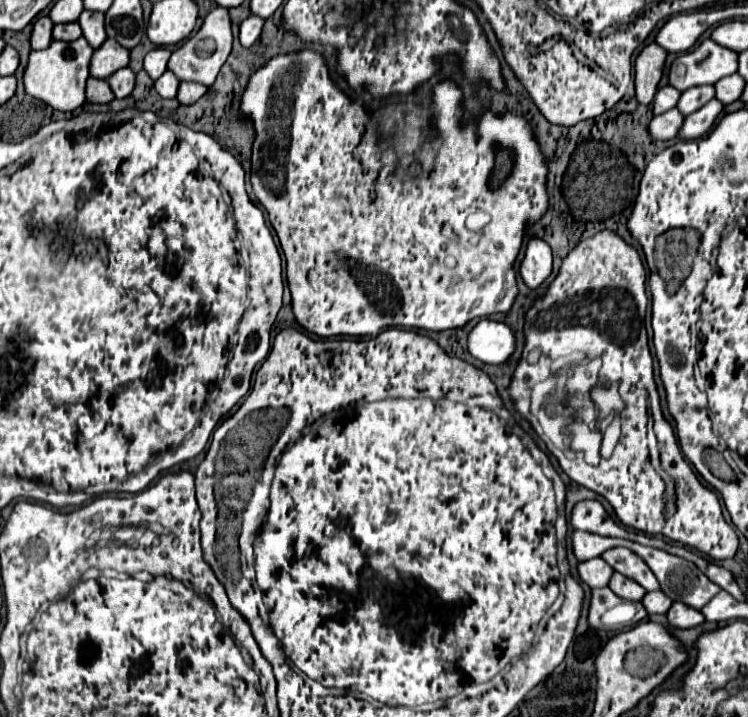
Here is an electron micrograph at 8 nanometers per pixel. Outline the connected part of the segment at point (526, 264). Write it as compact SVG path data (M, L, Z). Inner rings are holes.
M529 235L525 257L519 263L519 275L523 277L525 285L537 289L551 275L551 267L553 267L551 247L539 237Z

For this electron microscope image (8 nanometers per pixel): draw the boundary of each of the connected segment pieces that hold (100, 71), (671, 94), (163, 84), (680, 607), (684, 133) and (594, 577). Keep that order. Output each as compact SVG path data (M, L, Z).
M107 39L99 49L93 51L93 57L89 61L89 73L97 79L107 79L111 73L115 73L121 67L127 67L129 63L129 49L117 45L117 41Z
M671 85L657 89L657 93L655 93L655 97L653 97L653 103L651 103L653 113L663 113L663 111L673 109L675 103L677 103L677 97L679 97L679 95L681 95L681 91L673 89Z
M165 71L159 79L155 79L155 91L163 97L163 99L173 99L177 95L177 77L173 77L173 73Z
M673 601L673 605L667 611L667 623L671 627L677 627L677 629L695 627L695 625L699 625L703 621L705 621L705 617L701 615L701 611L691 609L691 607L683 605L681 601Z
M711 99L707 105L703 105L701 109L683 119L681 129L677 131L677 139L697 139L705 135L713 127L713 121L721 111L723 105L717 99Z
M589 559L577 565L577 575L579 579L593 587L605 587L609 583L609 577L613 575L613 569L609 569L609 565L605 565L605 561L601 559Z

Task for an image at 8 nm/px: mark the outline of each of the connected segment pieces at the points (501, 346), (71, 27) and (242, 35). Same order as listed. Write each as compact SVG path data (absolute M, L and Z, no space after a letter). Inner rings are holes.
M481 319L467 335L467 351L489 365L505 363L515 351L513 331L505 323Z
M61 23L53 27L53 39L73 41L77 37L81 37L81 27L77 23Z
M247 17L239 25L239 43L241 43L241 47L251 47L255 43L255 39L259 37L261 27L263 27L261 17Z

